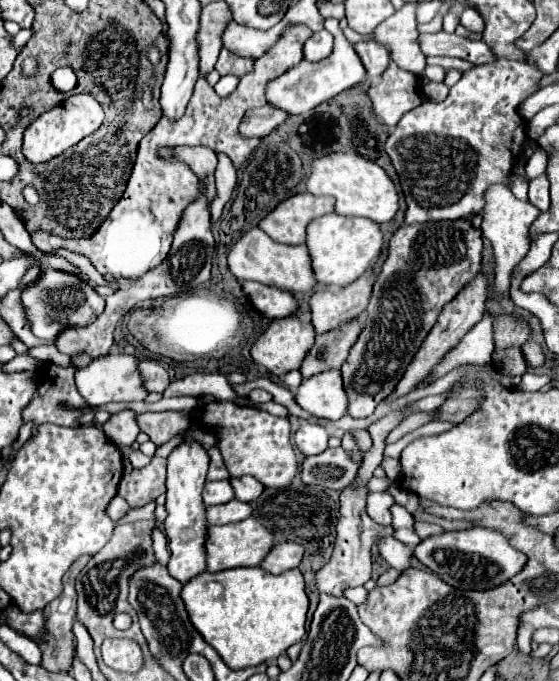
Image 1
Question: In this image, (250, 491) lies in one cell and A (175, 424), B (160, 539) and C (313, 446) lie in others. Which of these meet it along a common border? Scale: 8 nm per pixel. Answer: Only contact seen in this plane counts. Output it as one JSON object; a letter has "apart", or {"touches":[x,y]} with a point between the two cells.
{"A":"apart","B":"apart","C":"apart"}

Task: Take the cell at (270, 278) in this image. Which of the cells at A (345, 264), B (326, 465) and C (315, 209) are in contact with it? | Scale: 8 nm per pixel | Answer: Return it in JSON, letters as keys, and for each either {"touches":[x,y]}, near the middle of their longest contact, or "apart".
{"A":{"touches":[309,264]},"B":"apart","C":{"touches":[277,241]}}

